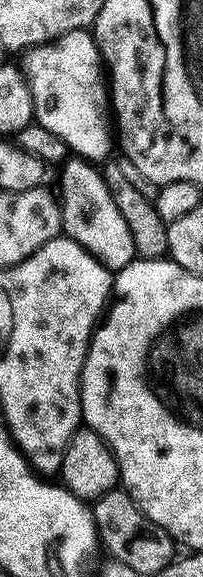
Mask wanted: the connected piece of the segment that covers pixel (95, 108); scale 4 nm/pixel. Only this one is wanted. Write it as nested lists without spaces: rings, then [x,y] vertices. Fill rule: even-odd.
[[[87,29],[68,31],[21,56],[20,69],[30,86],[35,121],[62,138],[77,157],[90,162],[102,159],[113,148],[114,136],[103,57],[93,33]]]

